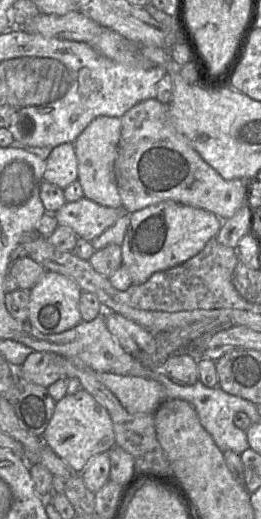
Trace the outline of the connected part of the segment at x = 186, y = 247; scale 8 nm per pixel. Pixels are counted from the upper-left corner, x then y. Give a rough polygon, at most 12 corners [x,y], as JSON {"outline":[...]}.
{"outline":[[172,200],[130,214],[122,264],[133,284],[198,254],[214,213]]}

